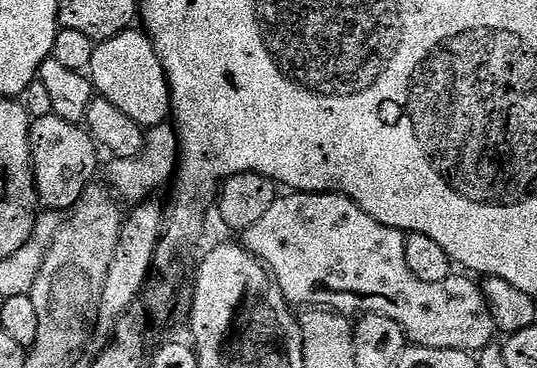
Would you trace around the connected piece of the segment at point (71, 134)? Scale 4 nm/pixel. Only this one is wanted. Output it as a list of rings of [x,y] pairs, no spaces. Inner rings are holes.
[[[56,115],[33,121],[30,126],[30,162],[34,166],[38,204],[50,212],[69,213],[95,179],[98,156],[100,149],[82,124],[64,122],[64,118]]]

